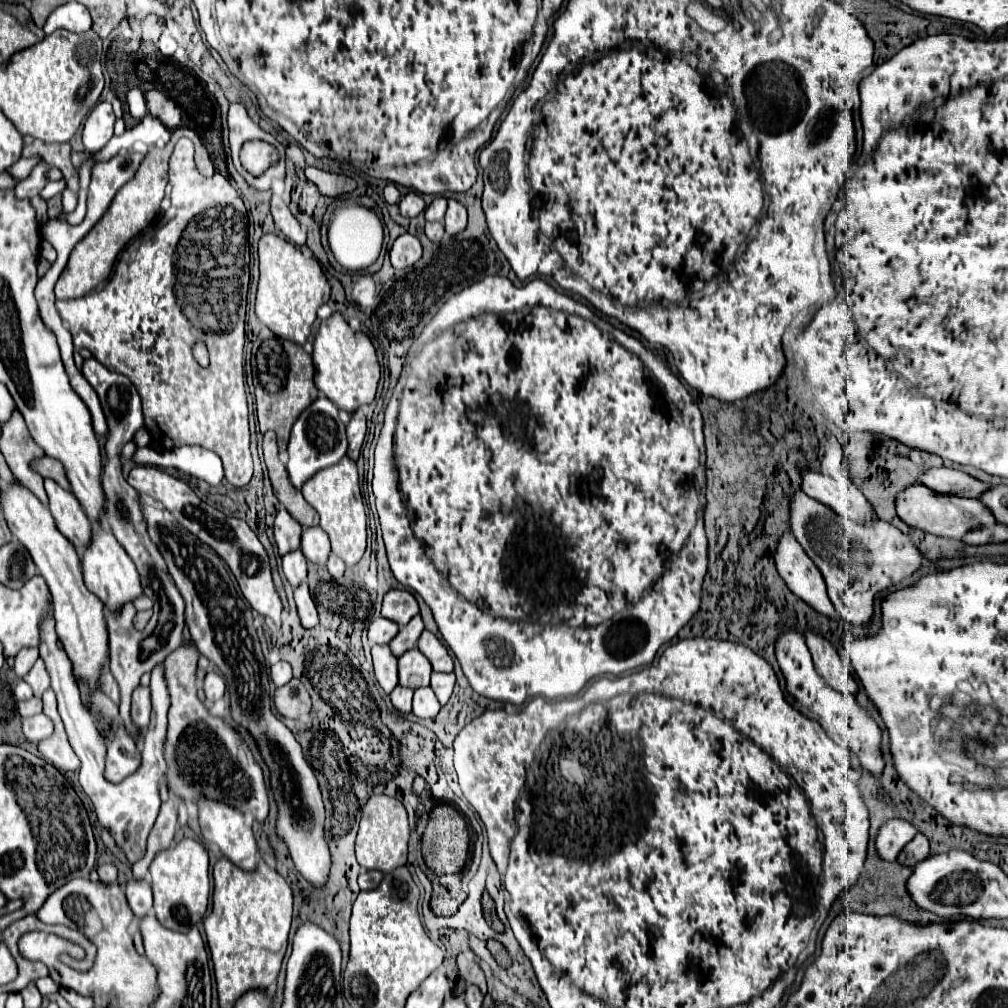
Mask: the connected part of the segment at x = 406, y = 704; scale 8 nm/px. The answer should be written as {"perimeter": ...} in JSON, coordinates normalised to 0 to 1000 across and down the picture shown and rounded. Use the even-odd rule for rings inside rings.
{"perimeter":[[[393,681],[393,683],[389,685],[389,688],[387,688],[387,694],[389,694],[389,698],[391,698],[393,704],[405,708],[405,706],[409,704],[409,690],[411,690],[411,687],[409,687],[407,683]]]}

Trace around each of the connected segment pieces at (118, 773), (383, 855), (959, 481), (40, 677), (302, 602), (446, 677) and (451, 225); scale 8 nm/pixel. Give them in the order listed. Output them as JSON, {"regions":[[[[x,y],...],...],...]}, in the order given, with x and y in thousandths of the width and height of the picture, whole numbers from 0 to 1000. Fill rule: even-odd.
{"regions":[[[[119,720],[111,736],[107,736],[105,772],[111,776],[119,776],[125,770],[133,768],[139,762],[139,758],[141,758],[141,750],[135,736],[127,730],[123,720]]],[[[383,788],[369,790],[359,802],[357,821],[353,829],[355,857],[361,859],[363,863],[377,863],[381,867],[389,865],[395,859],[401,859],[405,829],[407,829],[407,819],[405,819],[405,808],[403,808],[401,798]]],[[[923,464],[911,474],[911,480],[931,490],[942,490],[952,494],[970,494],[976,486],[980,486],[980,480],[974,480],[946,464]]],[[[38,653],[38,655],[34,657],[32,665],[24,671],[24,677],[28,677],[28,679],[32,681],[34,690],[38,690],[38,692],[50,683],[50,669],[48,669],[46,659],[44,659],[42,653]]],[[[300,577],[294,585],[292,585],[292,595],[296,601],[296,611],[302,623],[312,623],[315,619],[315,607],[313,607],[313,599],[306,587],[306,579]]],[[[431,667],[429,669],[429,677],[427,677],[427,683],[431,685],[433,692],[437,698],[442,698],[446,688],[448,688],[448,683],[450,683],[450,669],[437,669],[437,667]]],[[[444,198],[444,208],[440,214],[440,222],[442,222],[442,230],[444,232],[454,232],[462,226],[462,206],[452,200],[452,198]]]]}

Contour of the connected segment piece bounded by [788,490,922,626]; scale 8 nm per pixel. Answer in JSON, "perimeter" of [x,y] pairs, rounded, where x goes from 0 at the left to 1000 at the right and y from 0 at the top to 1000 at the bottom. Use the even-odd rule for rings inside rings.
{"perimeter":[[[790,486],[790,490],[784,496],[784,526],[790,532],[790,536],[794,538],[794,542],[798,544],[798,548],[806,554],[806,558],[812,562],[812,565],[817,571],[817,577],[821,581],[821,591],[823,597],[827,599],[829,607],[843,617],[845,621],[851,619],[859,619],[865,611],[865,593],[869,587],[887,581],[891,577],[895,577],[899,571],[903,571],[905,567],[909,567],[913,563],[913,548],[909,546],[909,542],[905,540],[901,530],[895,530],[889,522],[875,518],[871,514],[867,514],[865,518],[843,518],[841,514],[829,510],[823,502],[806,496],[804,492],[800,492],[796,486]]]}

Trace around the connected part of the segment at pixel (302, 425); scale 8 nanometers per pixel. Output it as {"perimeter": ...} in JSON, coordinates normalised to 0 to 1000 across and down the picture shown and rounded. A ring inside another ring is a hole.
{"perimeter":[[[317,393],[296,413],[296,417],[290,423],[290,431],[286,438],[288,454],[284,460],[288,478],[294,484],[300,484],[300,480],[306,474],[310,474],[315,466],[333,460],[341,450],[343,450],[343,429],[341,429],[341,421],[335,415],[335,405],[323,393]]]}

